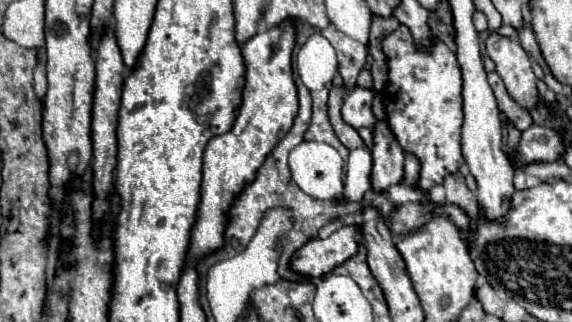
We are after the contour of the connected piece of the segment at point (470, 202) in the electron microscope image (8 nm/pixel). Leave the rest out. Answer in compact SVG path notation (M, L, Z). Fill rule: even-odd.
M460 173L454 175L446 175L444 177L444 189L446 189L446 205L456 205L460 207L468 217L470 217L470 231L474 233L478 229L478 203L474 193L470 193L470 189L464 183L464 177Z

